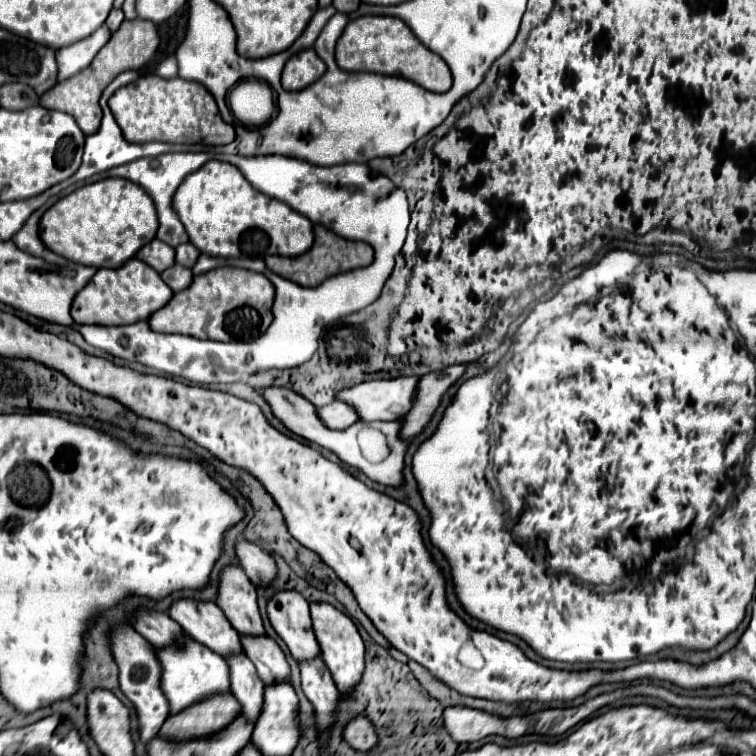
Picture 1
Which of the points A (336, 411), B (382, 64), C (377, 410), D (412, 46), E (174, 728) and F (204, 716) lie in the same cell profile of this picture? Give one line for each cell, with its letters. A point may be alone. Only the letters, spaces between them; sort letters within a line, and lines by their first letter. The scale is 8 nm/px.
A
B D
C
E F

